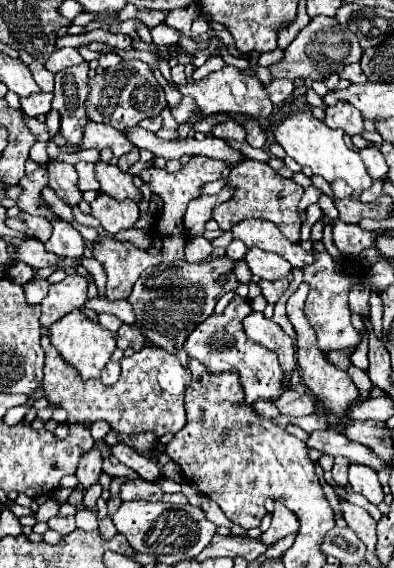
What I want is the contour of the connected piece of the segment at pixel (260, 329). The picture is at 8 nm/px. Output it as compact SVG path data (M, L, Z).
M252 311L248 317L244 317L242 327L248 339L278 353L278 359L286 371L286 381L290 381L290 371L296 367L296 357L294 357L292 339L282 331L282 327L266 319L264 313L258 311Z

